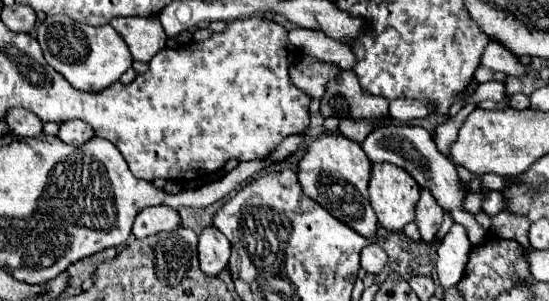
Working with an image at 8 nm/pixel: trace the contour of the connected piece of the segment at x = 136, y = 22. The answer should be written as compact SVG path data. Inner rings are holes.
M112 18L110 24L124 38L126 46L130 48L132 58L138 62L150 62L152 56L166 46L166 34L158 18Z

